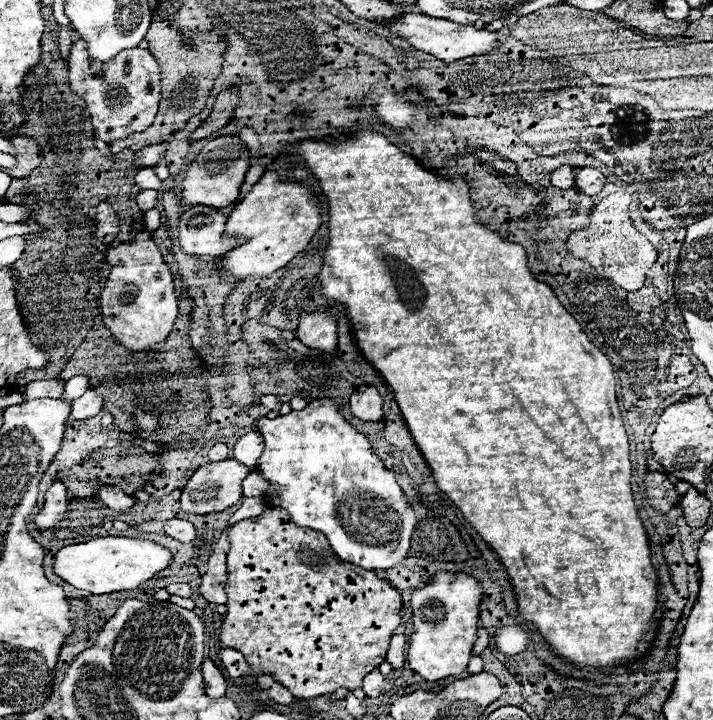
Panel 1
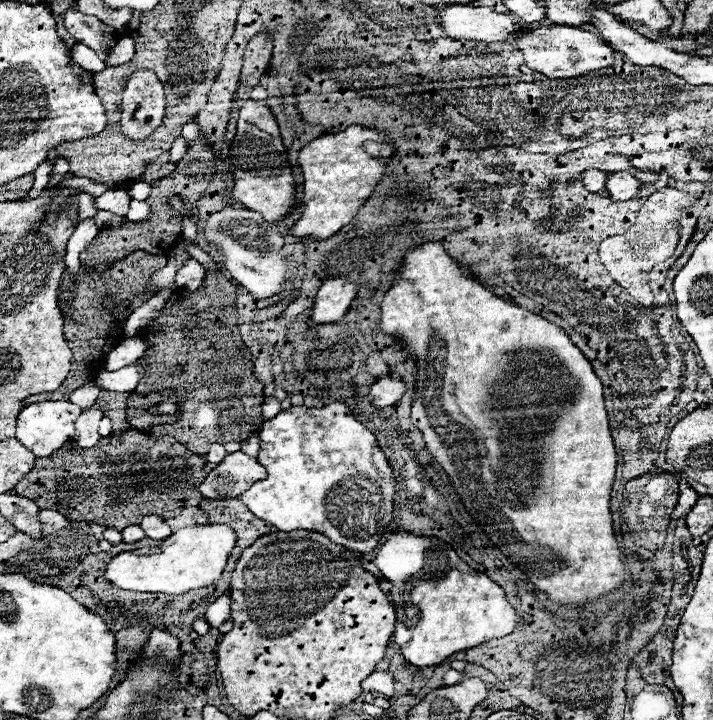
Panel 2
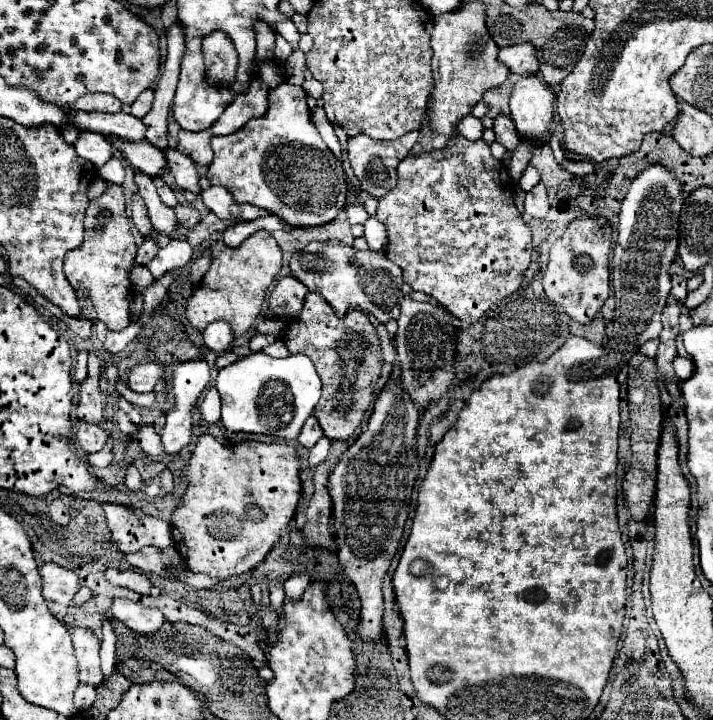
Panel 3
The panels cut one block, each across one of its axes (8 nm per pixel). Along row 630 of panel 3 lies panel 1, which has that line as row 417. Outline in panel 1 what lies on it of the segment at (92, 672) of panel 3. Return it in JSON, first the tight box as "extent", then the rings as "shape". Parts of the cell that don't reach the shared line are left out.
{"extent":[70,390,104,420],"shape":[[[88,390],[84,396],[80,396],[80,398],[76,398],[72,402],[70,418],[72,420],[88,420],[88,418],[100,414],[102,406],[104,406],[102,396],[98,392],[94,392],[94,390]]]}

